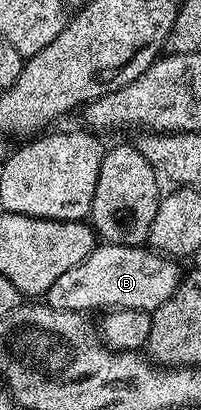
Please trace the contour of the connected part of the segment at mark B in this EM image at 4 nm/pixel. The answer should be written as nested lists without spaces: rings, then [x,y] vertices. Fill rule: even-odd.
[[[99,243],[80,262],[80,266],[72,266],[65,274],[56,278],[47,290],[44,300],[51,308],[91,314],[97,308],[113,310],[115,308],[131,308],[141,312],[153,313],[172,294],[176,294],[178,285],[182,283],[183,269],[178,269],[179,261],[161,252],[155,252],[146,246],[133,244]]]

